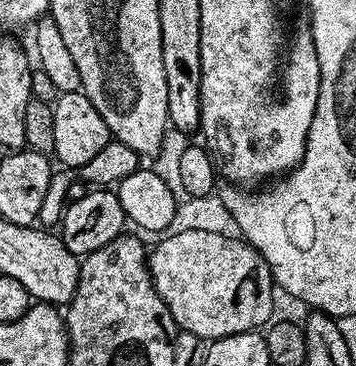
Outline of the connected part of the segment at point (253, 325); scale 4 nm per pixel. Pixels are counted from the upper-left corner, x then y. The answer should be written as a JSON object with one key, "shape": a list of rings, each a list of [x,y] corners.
{"shape":[[[192,229],[188,233],[176,233],[175,235],[167,234],[162,238],[166,239],[160,240],[155,247],[152,247],[148,255],[150,276],[156,285],[156,293],[160,293],[164,305],[170,307],[172,317],[178,322],[178,326],[181,330],[195,334],[196,337],[202,340],[213,341],[216,339],[223,339],[229,335],[235,335],[236,333],[256,331],[265,328],[267,324],[271,322],[274,313],[274,292],[276,290],[276,284],[274,278],[270,276],[269,265],[267,265],[264,261],[264,257],[255,247],[251,247],[249,243],[238,237],[221,235],[220,233],[200,233],[200,229]]]}

